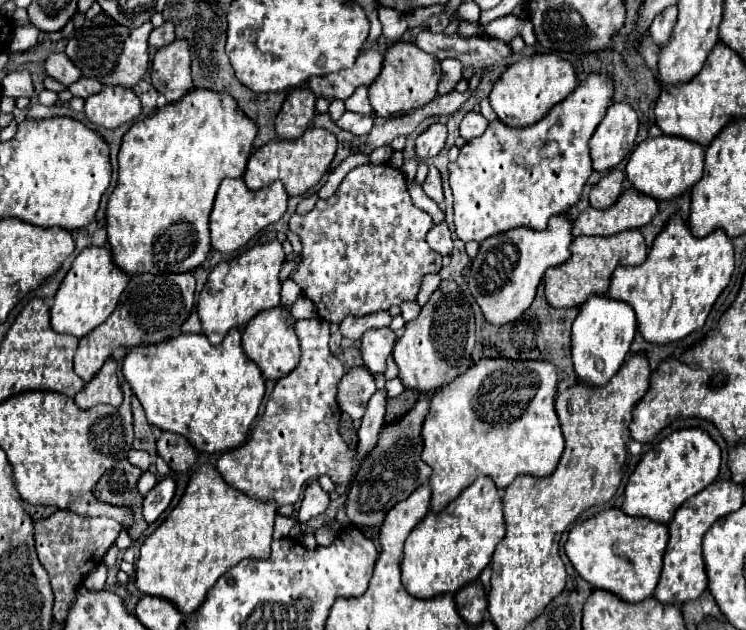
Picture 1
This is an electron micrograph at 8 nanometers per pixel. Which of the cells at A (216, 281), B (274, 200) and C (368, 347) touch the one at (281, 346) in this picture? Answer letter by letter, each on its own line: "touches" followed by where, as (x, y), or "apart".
A: touches (258, 314)
B: apart
C: apart

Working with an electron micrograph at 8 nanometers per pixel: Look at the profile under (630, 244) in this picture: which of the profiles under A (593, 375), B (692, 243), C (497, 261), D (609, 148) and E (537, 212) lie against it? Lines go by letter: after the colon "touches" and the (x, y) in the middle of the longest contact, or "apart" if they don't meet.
A: touches (589, 298)
B: touches (625, 266)
C: touches (560, 263)
D: apart
E: apart

